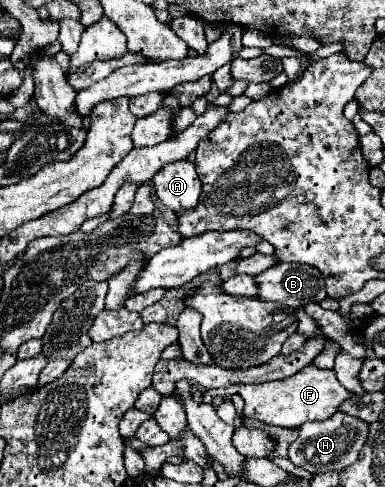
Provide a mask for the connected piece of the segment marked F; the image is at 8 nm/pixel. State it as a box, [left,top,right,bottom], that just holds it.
[203,364,353,428]

